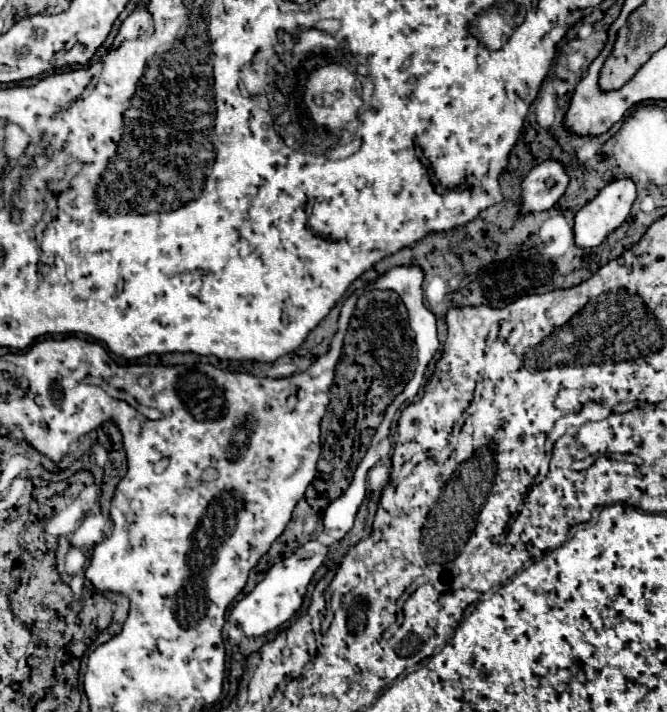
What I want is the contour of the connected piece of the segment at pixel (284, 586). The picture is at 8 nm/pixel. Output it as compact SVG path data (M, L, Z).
M308 541L296 553L292 553L284 561L276 563L264 575L264 579L254 587L252 593L248 593L240 603L234 605L234 609L230 611L230 619L236 621L240 625L240 629L244 631L244 635L248 635L248 637L264 637L270 631L282 629L302 607L308 583L310 583L312 575L316 573L316 569L324 563L326 551L328 551L326 545L322 545L318 541Z

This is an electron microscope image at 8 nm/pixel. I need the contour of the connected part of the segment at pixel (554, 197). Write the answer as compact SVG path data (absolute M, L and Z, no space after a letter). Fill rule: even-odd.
M548 159L536 165L522 183L522 191L526 191L526 213L554 207L554 203L564 195L568 183L570 177L560 161Z

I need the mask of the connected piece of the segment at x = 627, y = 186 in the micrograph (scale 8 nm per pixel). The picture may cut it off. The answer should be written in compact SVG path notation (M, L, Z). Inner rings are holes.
M618 179L608 183L598 195L596 199L592 199L590 203L586 203L574 217L574 235L576 235L576 245L582 249L588 247L598 247L616 227L620 227L624 223L624 219L630 215L632 203L636 199L636 185L630 179Z

